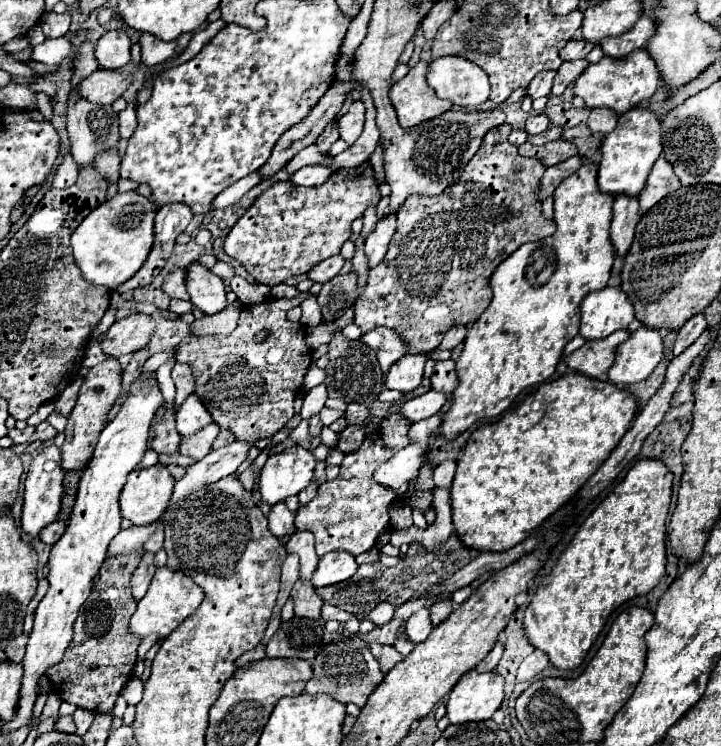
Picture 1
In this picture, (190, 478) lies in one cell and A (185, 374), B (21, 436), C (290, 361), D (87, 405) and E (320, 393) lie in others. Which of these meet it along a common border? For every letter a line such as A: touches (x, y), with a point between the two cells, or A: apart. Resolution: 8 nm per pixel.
A: apart
B: apart
C: touches (251, 441)
D: apart
E: apart

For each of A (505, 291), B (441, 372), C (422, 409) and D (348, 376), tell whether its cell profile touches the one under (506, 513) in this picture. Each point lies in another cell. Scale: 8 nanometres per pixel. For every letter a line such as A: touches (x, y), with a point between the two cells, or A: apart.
A: touches (497, 417)
B: apart
C: apart
D: apart

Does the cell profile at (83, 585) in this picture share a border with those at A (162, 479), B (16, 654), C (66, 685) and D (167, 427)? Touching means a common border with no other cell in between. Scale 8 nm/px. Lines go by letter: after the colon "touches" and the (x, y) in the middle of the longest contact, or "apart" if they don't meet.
A: touches (121, 491)
B: touches (25, 648)
C: touches (76, 618)
D: touches (151, 429)

